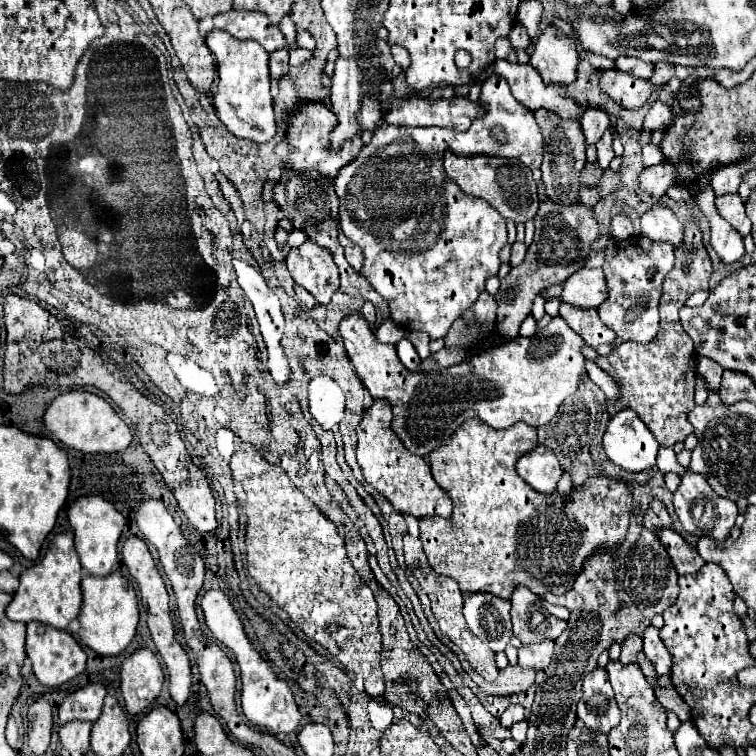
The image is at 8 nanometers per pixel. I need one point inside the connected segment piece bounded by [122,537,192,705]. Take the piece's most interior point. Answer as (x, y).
(135, 554)

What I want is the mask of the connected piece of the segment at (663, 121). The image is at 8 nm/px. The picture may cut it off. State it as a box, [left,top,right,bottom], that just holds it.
[644,97,672,131]

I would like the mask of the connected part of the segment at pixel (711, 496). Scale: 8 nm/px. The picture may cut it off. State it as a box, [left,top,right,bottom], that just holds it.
[674,469,738,541]

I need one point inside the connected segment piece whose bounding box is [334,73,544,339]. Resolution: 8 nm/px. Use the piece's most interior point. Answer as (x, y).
(428, 248)

